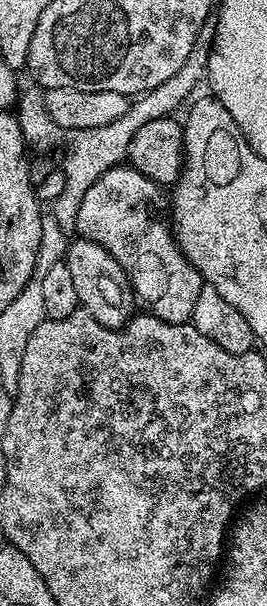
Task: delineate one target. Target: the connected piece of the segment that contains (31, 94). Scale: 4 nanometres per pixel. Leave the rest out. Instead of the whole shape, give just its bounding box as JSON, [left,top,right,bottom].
[16,18,216,235]

